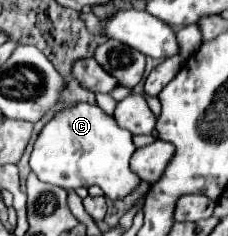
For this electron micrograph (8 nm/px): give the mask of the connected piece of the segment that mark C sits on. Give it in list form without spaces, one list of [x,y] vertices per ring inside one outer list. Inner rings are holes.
[[[75,104],[55,112],[55,116],[43,126],[33,144],[29,166],[41,182],[55,184],[65,190],[97,184],[105,196],[121,200],[139,184],[139,178],[129,168],[133,152],[135,144],[131,142],[131,132],[119,128],[113,116],[105,114],[99,106]]]

